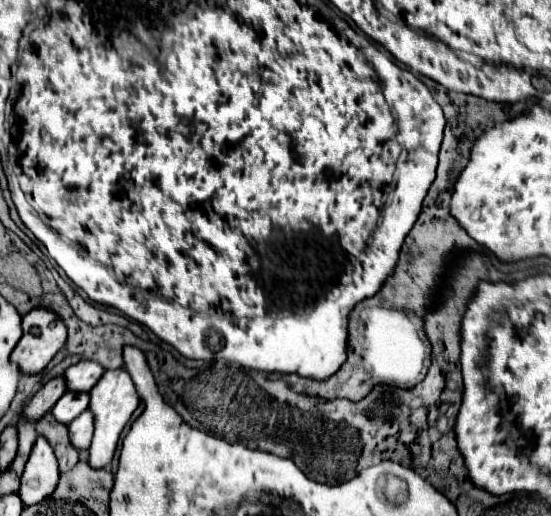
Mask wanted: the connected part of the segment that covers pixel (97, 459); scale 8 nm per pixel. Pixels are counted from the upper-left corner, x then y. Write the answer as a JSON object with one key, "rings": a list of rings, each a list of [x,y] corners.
{"rings":[[[112,369],[106,371],[102,375],[102,379],[92,387],[90,391],[90,411],[94,413],[96,419],[96,431],[94,431],[94,439],[92,445],[88,449],[88,461],[92,467],[108,467],[112,461],[112,455],[116,451],[120,433],[124,429],[124,425],[130,421],[132,413],[136,411],[136,407],[140,405],[140,395],[136,391],[136,385],[132,381],[132,377],[124,371],[124,369]]]}

